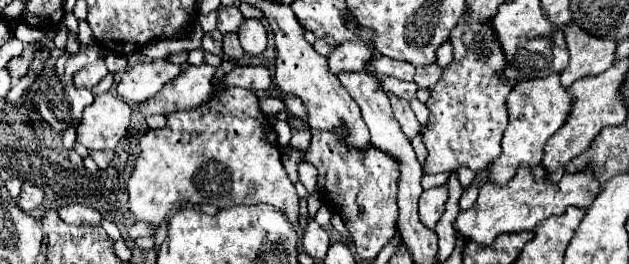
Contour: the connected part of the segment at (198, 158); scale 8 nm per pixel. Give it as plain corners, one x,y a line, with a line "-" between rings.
231,88
213,94
213,98
199,108
173,112
167,116
167,126
163,130
149,130
141,138
139,146
141,156
135,164
133,176
127,182
129,210
135,216
135,220
149,224
153,230
159,230
159,224
171,212
171,206
183,202
199,202
199,196
205,196
205,204
215,204
219,210
235,204
265,202
281,208
291,224
297,224
299,220
299,196
283,168
275,130
259,110
259,100
251,90

